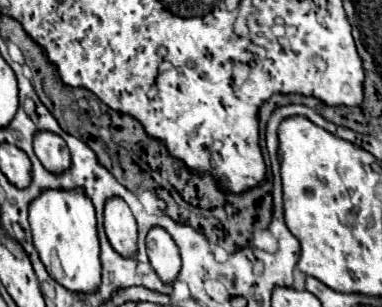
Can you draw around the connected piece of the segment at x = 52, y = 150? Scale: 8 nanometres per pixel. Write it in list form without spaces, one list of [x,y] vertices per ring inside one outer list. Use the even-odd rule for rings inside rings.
[[[39,130],[33,136],[33,148],[37,158],[47,166],[47,170],[67,170],[67,162],[71,162],[71,154],[67,150],[65,140],[47,130]]]

